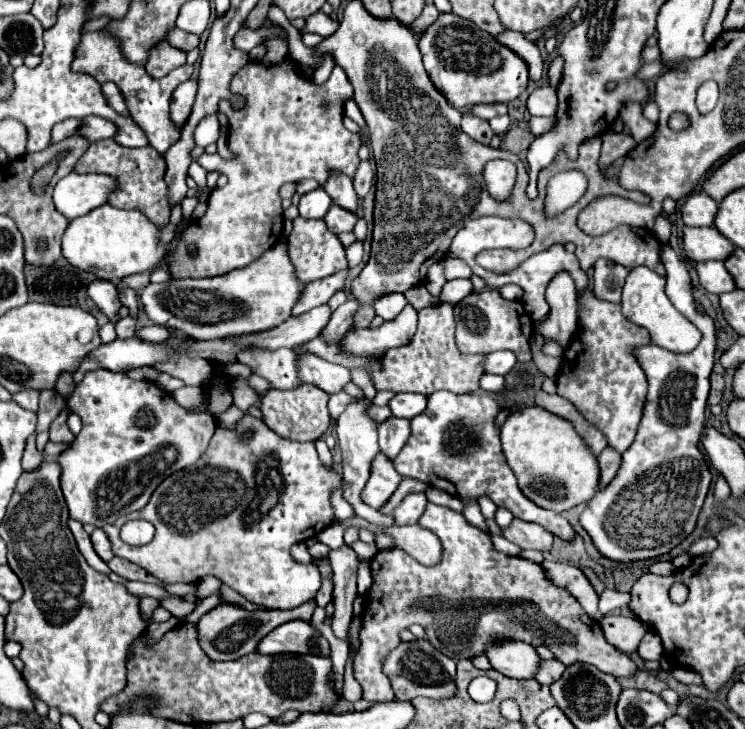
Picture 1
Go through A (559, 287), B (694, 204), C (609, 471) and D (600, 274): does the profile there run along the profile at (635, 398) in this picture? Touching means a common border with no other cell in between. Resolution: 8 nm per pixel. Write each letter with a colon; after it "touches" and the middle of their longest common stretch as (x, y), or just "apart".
A: touches (577, 320)
B: apart
C: touches (615, 449)
D: touches (603, 299)

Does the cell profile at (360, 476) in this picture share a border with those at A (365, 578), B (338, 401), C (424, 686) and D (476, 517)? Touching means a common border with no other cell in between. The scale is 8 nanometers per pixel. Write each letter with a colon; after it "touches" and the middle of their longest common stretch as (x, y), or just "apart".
A: apart
B: touches (344, 409)
C: apart
D: apart

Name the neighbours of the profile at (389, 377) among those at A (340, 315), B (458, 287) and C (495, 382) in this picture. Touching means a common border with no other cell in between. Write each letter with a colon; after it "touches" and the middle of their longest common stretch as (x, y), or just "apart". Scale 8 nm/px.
A: touches (326, 341)
B: touches (447, 302)
C: touches (478, 381)

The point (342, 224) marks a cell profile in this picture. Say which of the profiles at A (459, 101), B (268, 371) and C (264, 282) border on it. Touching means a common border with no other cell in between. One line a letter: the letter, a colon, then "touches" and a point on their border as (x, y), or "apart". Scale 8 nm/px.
A: apart
B: apart
C: apart

